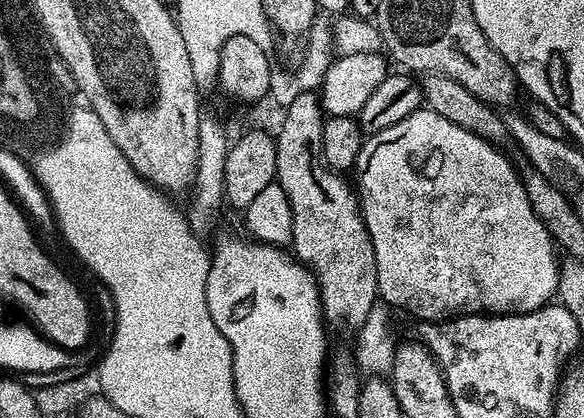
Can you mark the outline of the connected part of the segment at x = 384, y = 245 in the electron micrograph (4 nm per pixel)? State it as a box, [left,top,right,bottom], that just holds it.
[355,106,561,322]

